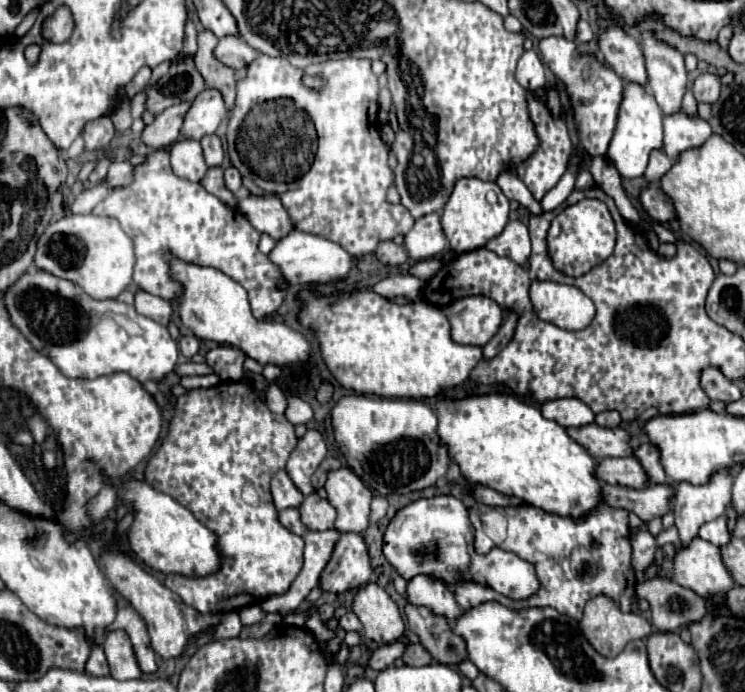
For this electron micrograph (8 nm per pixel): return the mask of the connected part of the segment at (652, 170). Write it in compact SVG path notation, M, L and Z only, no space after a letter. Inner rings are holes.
M652 151L644 177L648 183L656 183L662 179L662 175L666 175L666 171L670 171L670 167L672 167L672 161L666 157L664 151Z

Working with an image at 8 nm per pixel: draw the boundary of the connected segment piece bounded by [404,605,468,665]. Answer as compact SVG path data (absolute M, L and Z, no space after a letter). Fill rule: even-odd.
M406 605L404 613L408 625L420 637L420 643L428 649L436 663L458 665L468 659L466 641L454 633L454 625L448 619L414 605Z

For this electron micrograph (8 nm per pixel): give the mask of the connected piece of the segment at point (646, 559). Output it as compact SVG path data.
M646 527L632 535L632 565L636 571L638 581L644 581L644 569L654 561L654 553L656 553L656 545L654 545L654 537L646 531Z

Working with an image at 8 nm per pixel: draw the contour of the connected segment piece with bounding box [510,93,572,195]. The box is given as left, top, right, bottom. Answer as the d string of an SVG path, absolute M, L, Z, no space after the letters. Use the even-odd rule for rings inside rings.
M528 93L526 99L528 99L528 115L530 115L530 121L534 123L534 131L538 135L538 149L528 159L524 159L516 165L510 165L510 171L524 181L524 185L532 191L532 195L544 195L544 191L546 191L544 187L554 187L558 183L558 179L564 175L568 157L572 153L572 141L568 137L566 123L562 119L552 117L546 103L542 103L532 93Z

